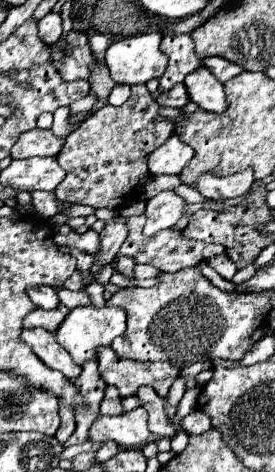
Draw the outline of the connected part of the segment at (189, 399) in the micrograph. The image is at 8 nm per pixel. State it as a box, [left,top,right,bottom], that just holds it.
[173,385,201,430]

